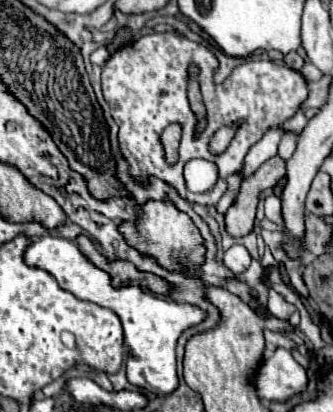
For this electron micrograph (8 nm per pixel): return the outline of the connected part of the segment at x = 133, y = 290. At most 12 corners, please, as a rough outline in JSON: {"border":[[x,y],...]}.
{"border":[[34,238],[26,264],[118,314],[130,384],[178,388],[176,340],[200,308],[114,288],[72,240]]}

